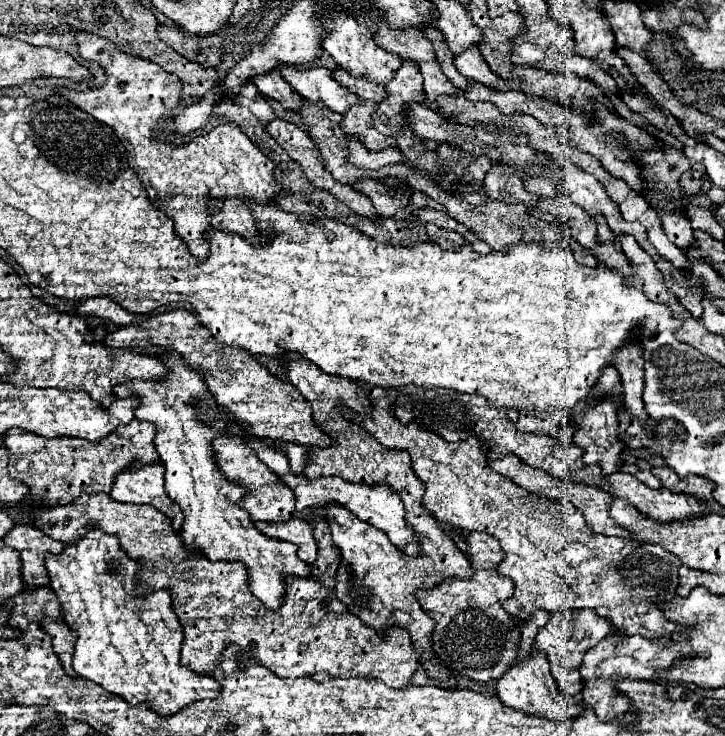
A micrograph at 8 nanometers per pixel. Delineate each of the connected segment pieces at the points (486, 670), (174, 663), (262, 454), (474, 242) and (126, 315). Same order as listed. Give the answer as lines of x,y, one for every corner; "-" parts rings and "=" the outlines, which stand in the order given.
473,532
467,540
467,546
471,554
473,578
471,580
445,580
433,590
419,590
417,600
423,612
437,622
435,636
433,636
433,650
437,652
439,660
461,676
467,676
477,682
489,682
489,680
497,680
497,676
501,676
503,670
507,670
507,664
511,664
511,660
515,660
519,654
521,630
511,620
511,616
503,610
503,602
513,596
515,588
507,576
501,576
497,572
497,566
503,562
503,550
501,550
499,540
491,538
491,534
485,534
485,532
=
91,530
79,542
67,544
61,554
47,554
45,566
51,578
51,588
55,596
59,596
63,618
69,628
79,634
73,654
73,670
79,676
101,684
107,692
121,696
131,706
147,702
149,708
159,716
171,716
187,704
219,696
219,682
215,678
199,676
187,666
179,664
183,632
177,616
171,610
169,590
157,590
139,598
133,596
135,572
139,570
139,564
127,558
119,546
117,536
109,536
101,530
=
243,430
243,438
251,444
251,448
257,452
259,460
265,462
293,492
295,492
295,508
301,512
303,508
325,508
327,504
335,502
339,506
345,506
347,510
351,510
359,520
379,528
381,532
385,532
389,536
389,540
399,548
403,550
405,554
411,554
411,556
419,556
421,554
421,548
419,548
419,542
417,542
417,536
415,536
415,530
411,526
407,526
405,522
405,508
403,508
403,502
399,498
399,494
395,490
391,490
391,486
387,484
373,484
373,486
367,486
367,484
353,484
353,482
347,482
347,480
341,480
337,476
329,476
329,478
317,478
317,480
309,480
307,476
303,478
303,474
293,474
291,468
289,468
289,460
285,456
285,452
279,448
279,446
273,446
269,440
261,440
257,436
251,436
251,432
245,432
=
465,228
465,238
469,240
469,244
471,244
477,252
481,252
481,254
489,254
489,252
491,252
491,248
489,248
485,242
481,242
469,228
=
91,298
91,300
85,300
81,304
81,312
83,314
93,314
93,316
99,316
103,320
111,320
113,324
129,324
129,322
139,322
139,320
145,320
149,316
135,316
127,310
123,310
117,302
109,300
109,298

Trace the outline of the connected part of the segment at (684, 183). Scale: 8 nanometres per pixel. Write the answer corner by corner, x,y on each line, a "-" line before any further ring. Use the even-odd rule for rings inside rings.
683,174
679,182
681,182
681,190
683,190
685,194
689,194
689,196
701,194
701,184
699,184
697,180
693,180
689,174

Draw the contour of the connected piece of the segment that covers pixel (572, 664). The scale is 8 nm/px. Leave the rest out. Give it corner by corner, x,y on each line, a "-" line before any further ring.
589,610
575,612
573,624
569,628
563,624
563,618
565,616
559,614
559,612
549,618
547,626
539,630
539,634
537,634
535,642
533,642
533,650
547,656
549,666
551,666
551,674
557,680
559,692
563,696
575,696
575,694
579,694
583,690
583,684
581,684
583,676
579,672
583,656
585,656
587,650
591,650
599,640
603,640
611,632
611,624
605,618
595,616
595,612
589,612

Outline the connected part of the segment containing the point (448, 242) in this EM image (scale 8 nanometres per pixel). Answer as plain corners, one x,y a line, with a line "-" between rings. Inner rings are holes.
427,224
427,236
431,242
435,242
437,246
441,248
457,248
457,246
463,246
465,244
465,238
457,232
451,232
451,230
443,230
435,224

